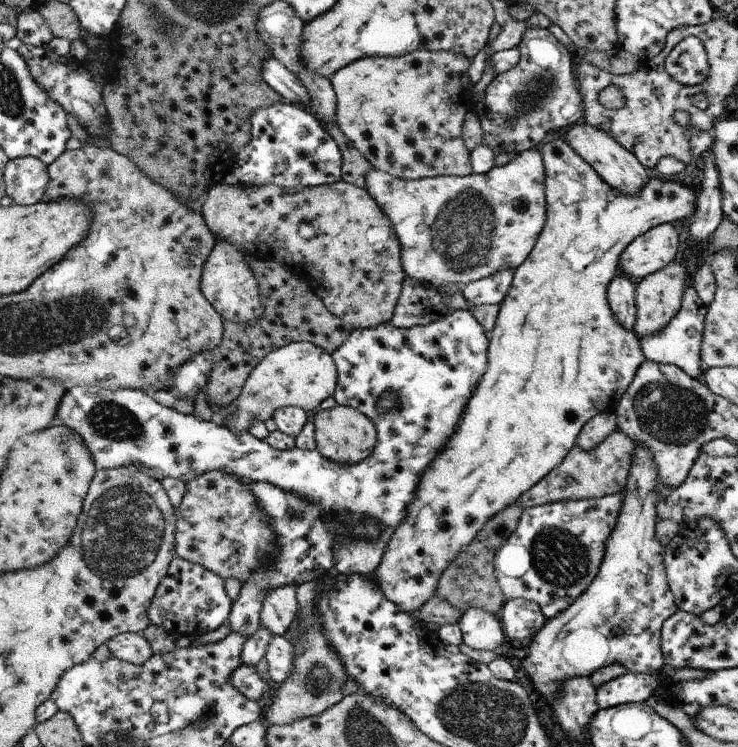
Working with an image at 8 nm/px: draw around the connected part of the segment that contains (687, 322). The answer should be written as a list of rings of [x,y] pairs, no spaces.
[[[689,283],[684,289],[680,310],[678,310],[678,314],[674,315],[668,326],[652,336],[639,338],[640,348],[642,348],[645,358],[655,363],[676,365],[692,378],[702,380],[705,368],[702,358],[700,358],[700,350],[702,350],[702,334],[704,334],[708,307],[700,300],[696,288]]]

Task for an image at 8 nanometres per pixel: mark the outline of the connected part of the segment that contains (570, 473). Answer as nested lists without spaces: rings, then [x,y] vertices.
[[[615,429],[606,440],[592,450],[582,450],[575,444],[567,457],[551,470],[538,484],[527,490],[515,504],[522,508],[562,502],[562,500],[584,500],[602,498],[624,491],[629,474],[629,462],[637,442],[627,434]]]

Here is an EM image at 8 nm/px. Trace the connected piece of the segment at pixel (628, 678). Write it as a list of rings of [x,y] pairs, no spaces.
[[[626,673],[597,688],[596,702],[602,710],[626,703],[644,703],[660,684],[652,674]]]

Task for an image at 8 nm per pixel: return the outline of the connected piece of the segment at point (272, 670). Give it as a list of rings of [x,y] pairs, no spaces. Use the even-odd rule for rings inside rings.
[[[276,635],[263,656],[268,662],[271,683],[284,682],[294,668],[294,646],[283,635]]]

